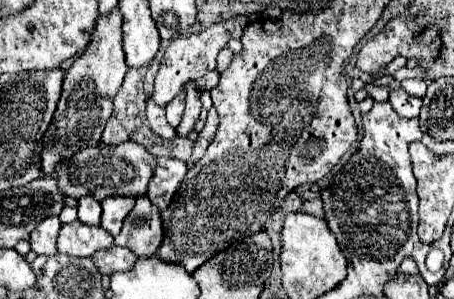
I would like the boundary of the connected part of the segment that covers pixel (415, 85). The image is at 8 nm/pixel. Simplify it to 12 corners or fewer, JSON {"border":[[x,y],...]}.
{"border":[[406,79],[400,85],[412,95],[422,97],[426,83],[422,79]]}

